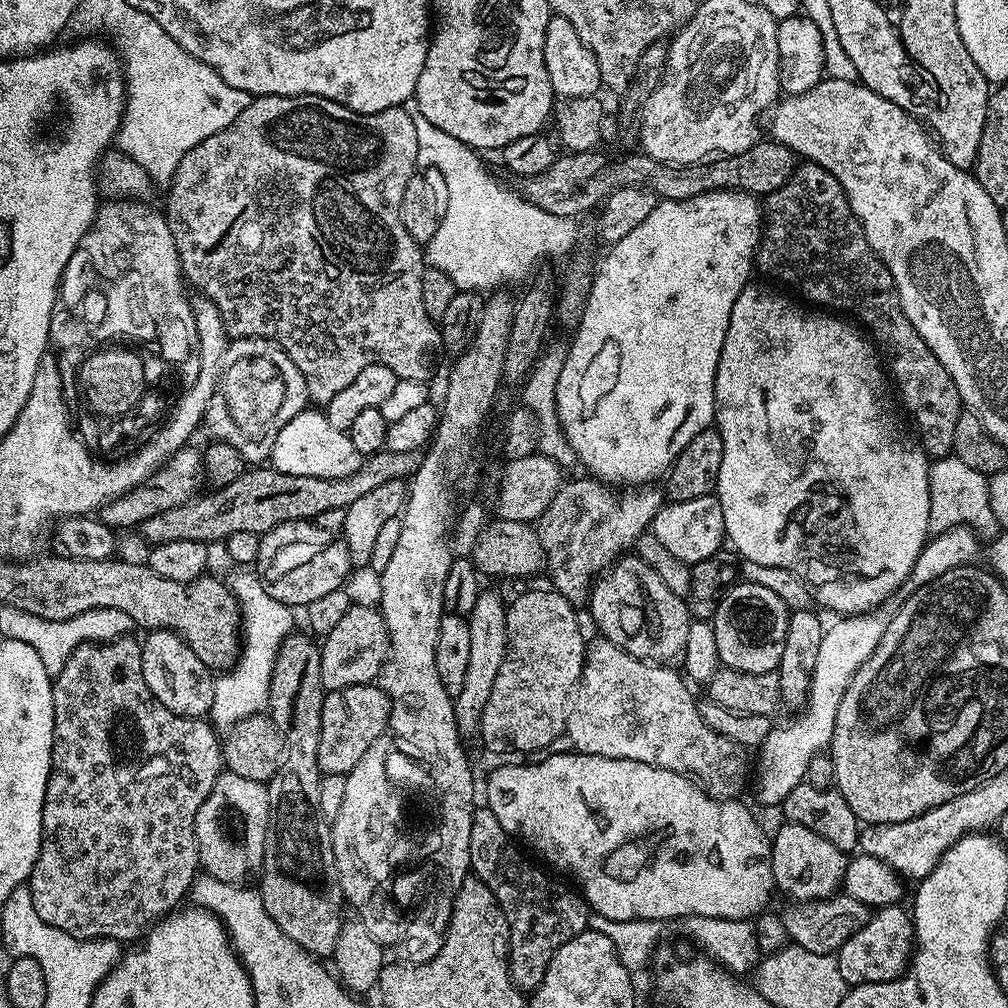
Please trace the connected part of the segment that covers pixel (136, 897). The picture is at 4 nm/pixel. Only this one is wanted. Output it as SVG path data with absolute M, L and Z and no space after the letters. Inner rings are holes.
M129 634L107 643L78 645L70 658L66 659L66 666L62 666L52 682L52 769L44 785L44 833L38 842L34 870L29 875L26 886L32 891L34 910L38 910L38 918L79 940L116 939L121 942L136 942L157 920L163 920L169 912L181 907L180 899L183 896L185 899L191 893L192 883L195 882L200 868L200 855L196 845L196 811L202 806L202 802L206 802L222 771L222 740L217 729L207 719L179 716L166 710L162 702L153 700L152 691L146 686L146 678L142 674L142 644L134 637L135 635Z

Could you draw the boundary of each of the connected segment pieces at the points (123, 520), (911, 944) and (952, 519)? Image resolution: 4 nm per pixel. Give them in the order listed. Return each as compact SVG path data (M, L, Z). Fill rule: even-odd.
M189 446L171 456L146 483L139 484L133 492L122 494L104 505L99 509L98 517L102 523L113 530L120 530L120 528L136 530L142 522L146 522L146 518L154 518L154 514L162 514L162 510L174 510L174 506L192 503L203 489L200 487L205 487L205 484L204 457L201 449Z
M888 905L877 909L836 953L838 968L849 987L881 984L897 980L907 971L915 949L915 924L909 911L901 905Z
M949 454L931 461L928 481L930 482L929 533L945 532L961 526L967 526L977 534L997 531L998 525L990 504L989 477L966 466L966 462L959 460L955 454Z

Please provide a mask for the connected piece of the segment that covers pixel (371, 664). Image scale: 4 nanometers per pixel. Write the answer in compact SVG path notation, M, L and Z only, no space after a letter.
M353 603L350 610L346 610L345 616L330 630L328 636L323 637L320 644L320 661L322 662L322 686L328 692L337 692L346 686L362 686L371 684L379 677L384 663L388 660L388 631L386 622L382 618L379 607L368 604Z

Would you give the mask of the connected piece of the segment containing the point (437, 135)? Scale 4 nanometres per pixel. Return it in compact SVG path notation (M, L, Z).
M428 124L427 126L419 127L418 132L418 158L416 159L416 164L419 169L422 170L432 170L428 168L434 168L439 174L439 179L444 185L444 190L447 191L452 188L452 208L446 206L444 211L444 217L442 222L438 226L438 234L434 234L434 238L428 245L426 245L426 260L431 267L442 270L442 274L446 274L453 282L456 289L462 292L470 292L473 290L485 290L484 288L492 288L488 290L500 290L505 286L504 284L520 284L532 271L536 268L536 263L539 260L544 260L547 256L564 256L572 247L576 244L576 224L577 221L570 216L559 216L558 214L546 214L546 210L538 210L538 206L534 206L525 200L519 192L513 190L511 187L508 188L504 184L499 184L490 173L484 169L484 164L478 158L479 153L469 147L467 144L459 142L453 135L446 134L444 130L439 130L433 124Z

